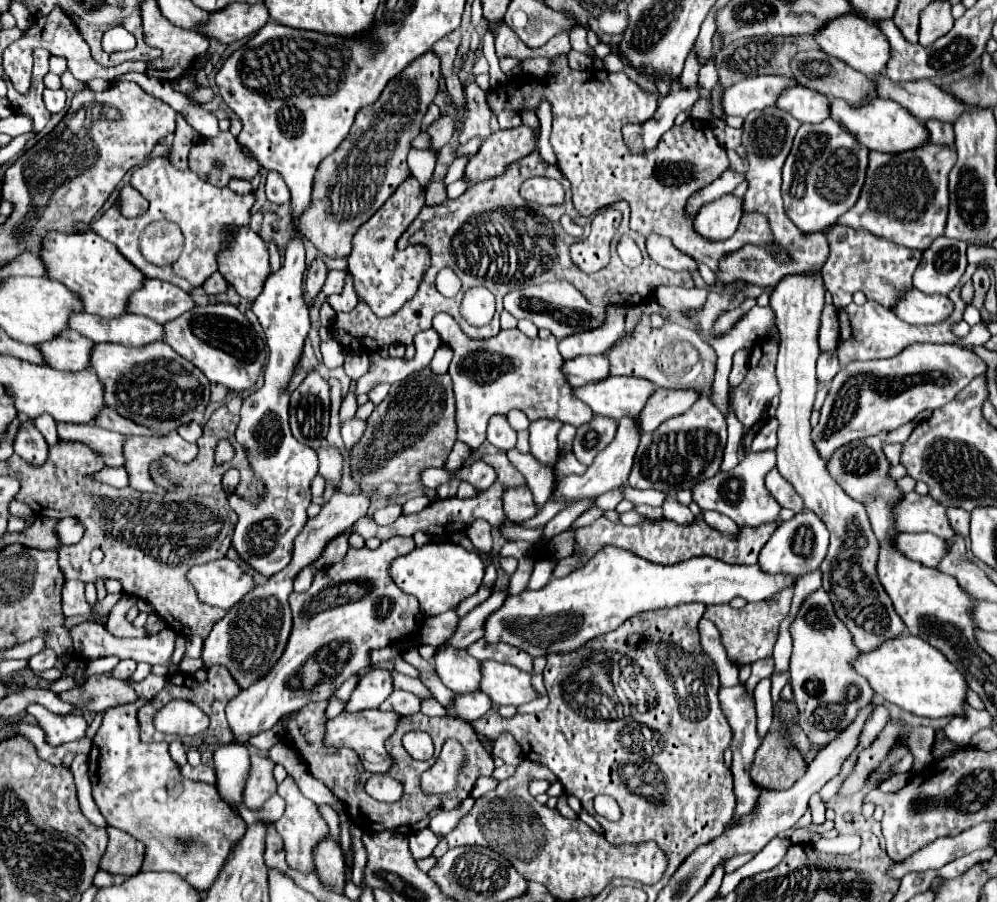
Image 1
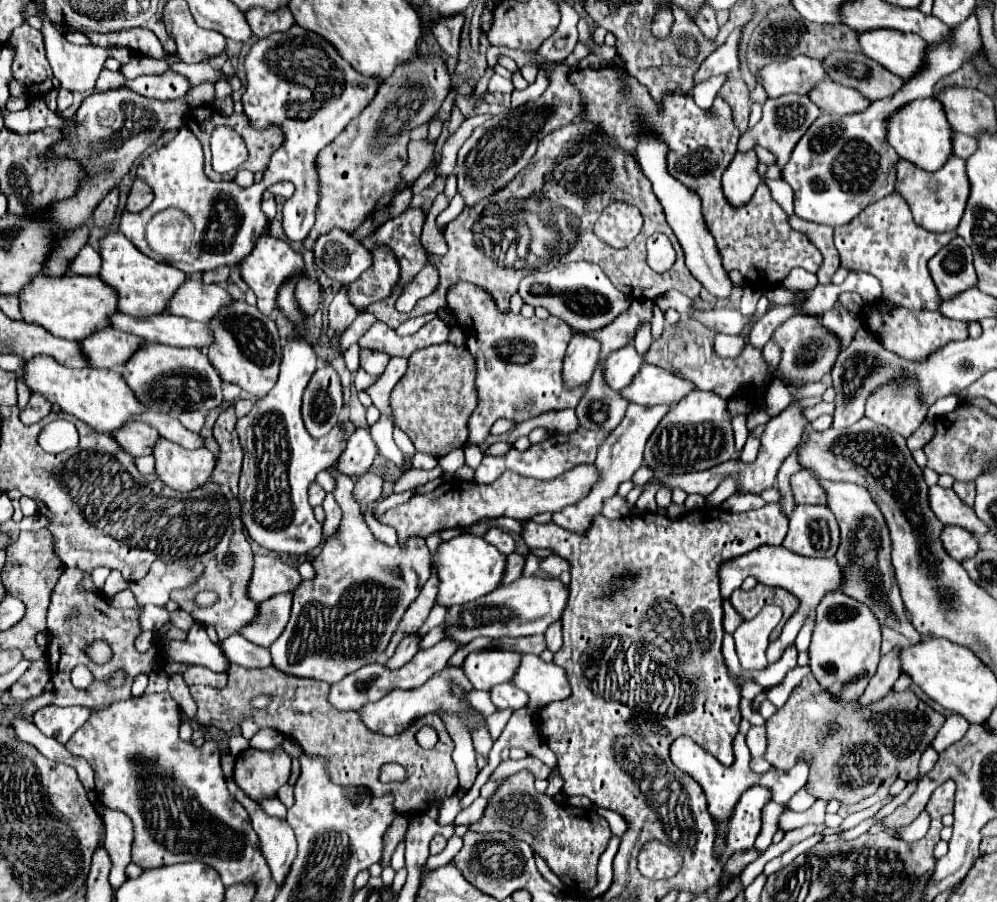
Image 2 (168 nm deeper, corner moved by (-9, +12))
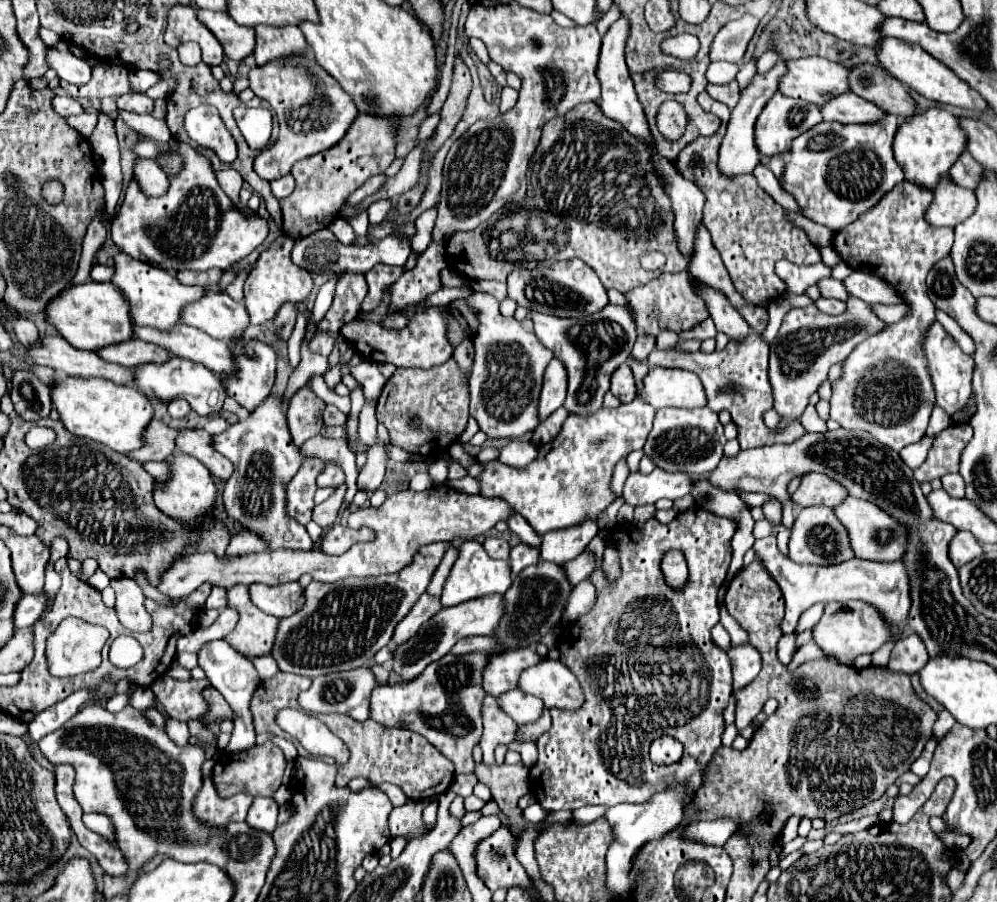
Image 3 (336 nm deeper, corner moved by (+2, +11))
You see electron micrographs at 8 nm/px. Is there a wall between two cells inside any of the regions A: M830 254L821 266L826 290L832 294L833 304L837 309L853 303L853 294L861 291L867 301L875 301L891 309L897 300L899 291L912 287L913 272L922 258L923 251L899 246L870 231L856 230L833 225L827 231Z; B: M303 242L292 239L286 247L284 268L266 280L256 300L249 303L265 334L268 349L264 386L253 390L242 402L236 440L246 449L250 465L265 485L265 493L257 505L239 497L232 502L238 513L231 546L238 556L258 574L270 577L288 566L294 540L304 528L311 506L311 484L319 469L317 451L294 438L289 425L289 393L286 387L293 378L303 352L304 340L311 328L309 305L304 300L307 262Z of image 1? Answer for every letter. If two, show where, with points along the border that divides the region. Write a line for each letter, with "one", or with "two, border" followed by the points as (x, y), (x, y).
A: one
B: one

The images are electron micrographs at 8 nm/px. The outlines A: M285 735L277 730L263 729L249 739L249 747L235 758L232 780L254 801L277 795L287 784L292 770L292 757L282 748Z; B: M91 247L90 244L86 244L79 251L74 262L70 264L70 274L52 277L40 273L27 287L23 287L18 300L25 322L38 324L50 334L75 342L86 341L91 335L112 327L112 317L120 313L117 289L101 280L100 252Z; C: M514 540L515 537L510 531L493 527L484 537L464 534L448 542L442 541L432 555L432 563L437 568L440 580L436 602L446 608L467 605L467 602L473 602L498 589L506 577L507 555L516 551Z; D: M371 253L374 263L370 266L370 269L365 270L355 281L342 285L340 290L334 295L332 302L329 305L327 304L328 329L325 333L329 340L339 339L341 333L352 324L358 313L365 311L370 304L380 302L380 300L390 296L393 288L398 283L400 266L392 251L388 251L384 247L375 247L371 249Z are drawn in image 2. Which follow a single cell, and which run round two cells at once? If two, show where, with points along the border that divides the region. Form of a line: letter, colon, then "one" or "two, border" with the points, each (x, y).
A: two, border (281, 746), (273, 746), (270, 749), (250, 747)
B: two, border (70, 274), (86, 274), (99, 277)
C: two, border (484, 537), (485, 540), (506, 555)
D: two, border (346, 285), (347, 300), (358, 312)

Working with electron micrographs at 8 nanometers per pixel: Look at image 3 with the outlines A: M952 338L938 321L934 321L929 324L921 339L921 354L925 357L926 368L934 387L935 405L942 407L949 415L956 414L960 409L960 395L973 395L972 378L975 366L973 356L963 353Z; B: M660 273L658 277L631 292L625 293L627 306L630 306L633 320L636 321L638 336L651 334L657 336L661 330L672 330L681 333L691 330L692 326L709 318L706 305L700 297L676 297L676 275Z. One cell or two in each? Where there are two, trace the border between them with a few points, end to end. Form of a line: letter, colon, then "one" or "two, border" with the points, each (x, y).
A: one
B: one

